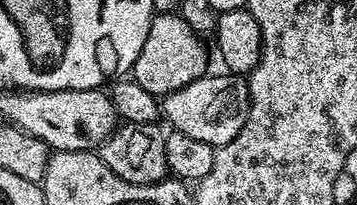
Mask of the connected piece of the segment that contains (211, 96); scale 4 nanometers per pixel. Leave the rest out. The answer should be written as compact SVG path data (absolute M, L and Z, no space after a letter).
M236 74L213 75L203 75L195 82L167 94L160 105L164 123L169 123L168 127L172 131L187 134L190 138L207 142L212 148L218 149L231 142L239 130L243 130L249 109L249 85Z

